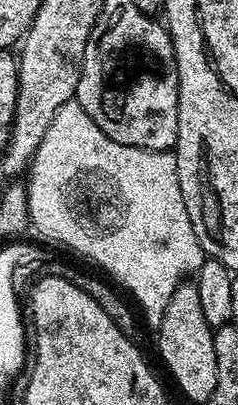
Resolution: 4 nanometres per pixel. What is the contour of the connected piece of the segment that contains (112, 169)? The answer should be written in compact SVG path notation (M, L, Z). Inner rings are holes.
M71 100L60 104L60 112L56 112L56 116L52 116L52 124L48 124L48 132L44 132L44 140L40 140L40 148L34 153L34 160L28 167L29 174L30 182L27 181L25 187L30 208L30 226L38 229L44 237L51 238L52 241L59 242L60 245L67 246L68 249L75 250L76 253L83 254L86 258L91 258L98 266L103 266L111 274L109 277L133 299L136 306L136 301L138 301L137 309L140 314L140 309L142 309L141 317L144 322L144 317L146 317L150 328L156 328L164 316L164 308L168 308L168 300L172 300L172 292L176 292L176 288L182 285L187 276L198 271L204 261L202 245L192 228L192 220L188 220L188 208L184 208L184 200L180 196L180 180L176 176L176 160L173 153L170 150L145 150L128 144L116 144L116 140L108 137L95 124L92 116L88 116L88 112L84 112L84 108L78 101Z

